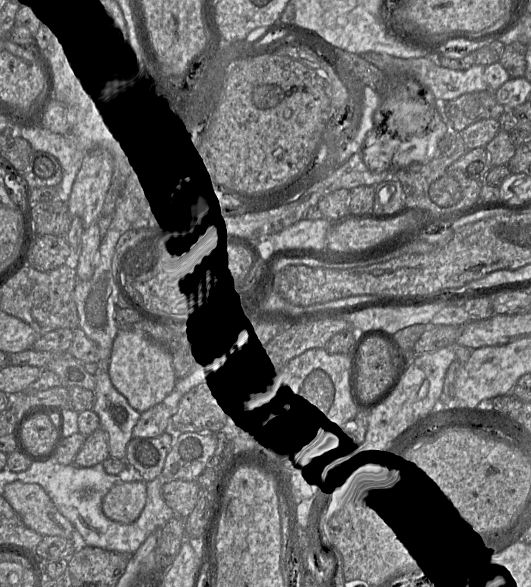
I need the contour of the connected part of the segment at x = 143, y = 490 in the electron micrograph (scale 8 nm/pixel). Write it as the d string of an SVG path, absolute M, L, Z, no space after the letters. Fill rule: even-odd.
M132 480L116 484L103 499L102 509L111 520L130 524L141 515L147 501L147 482Z

